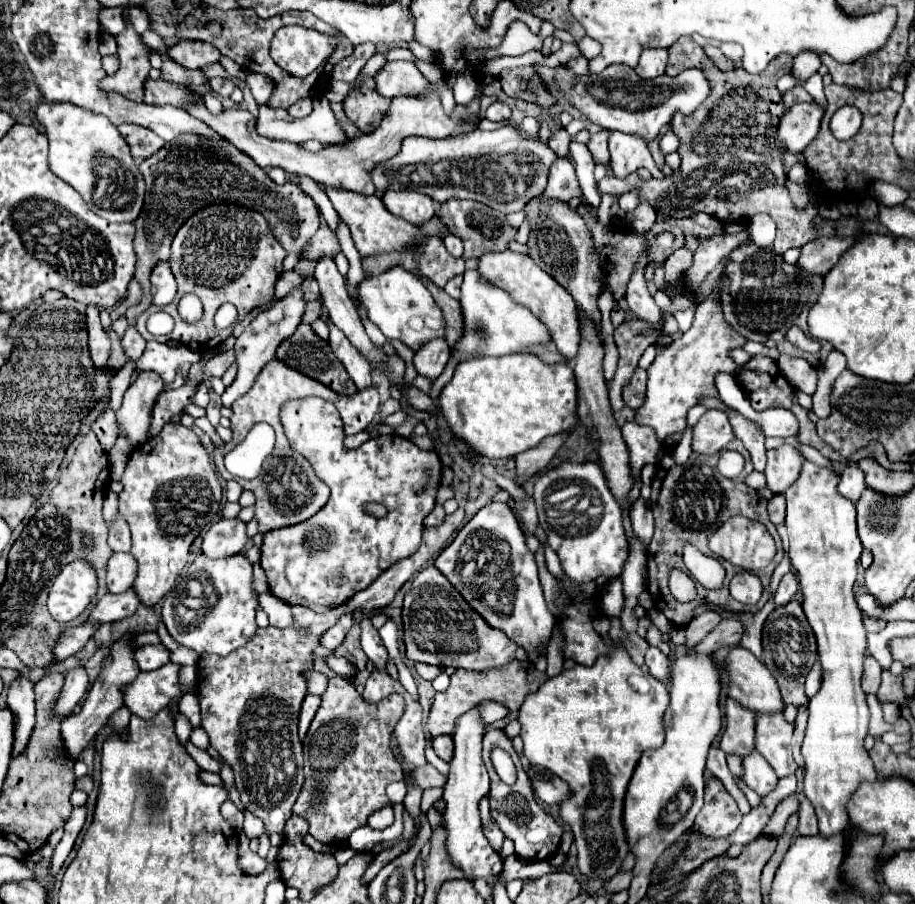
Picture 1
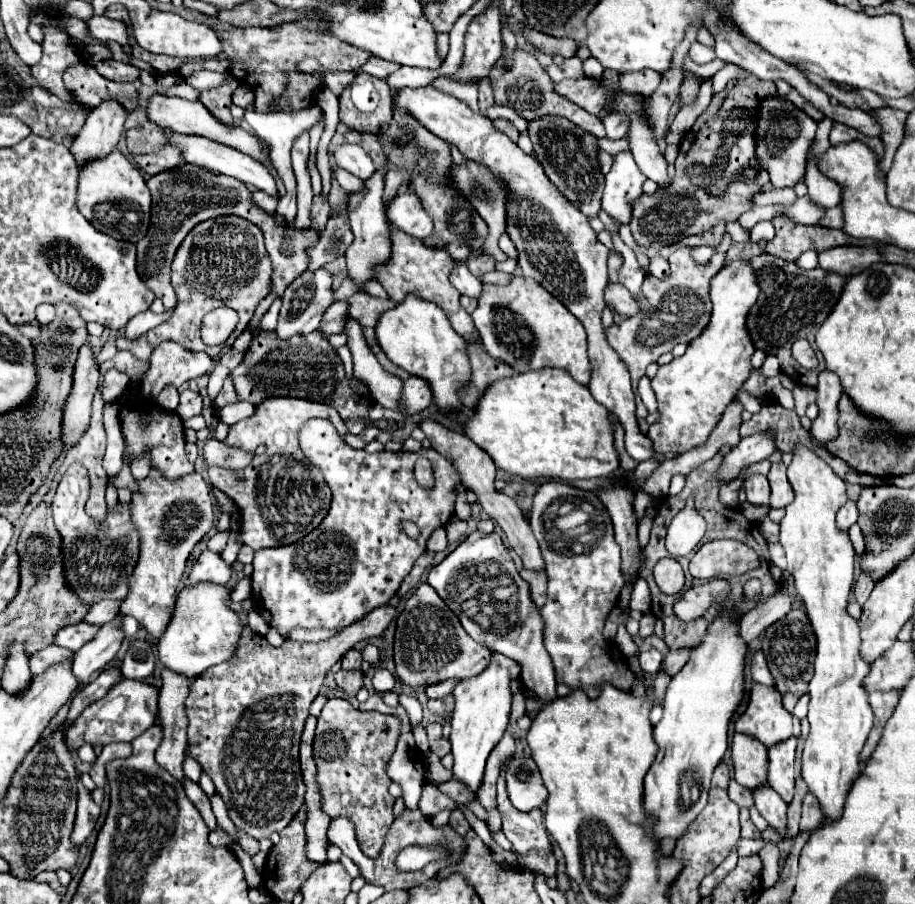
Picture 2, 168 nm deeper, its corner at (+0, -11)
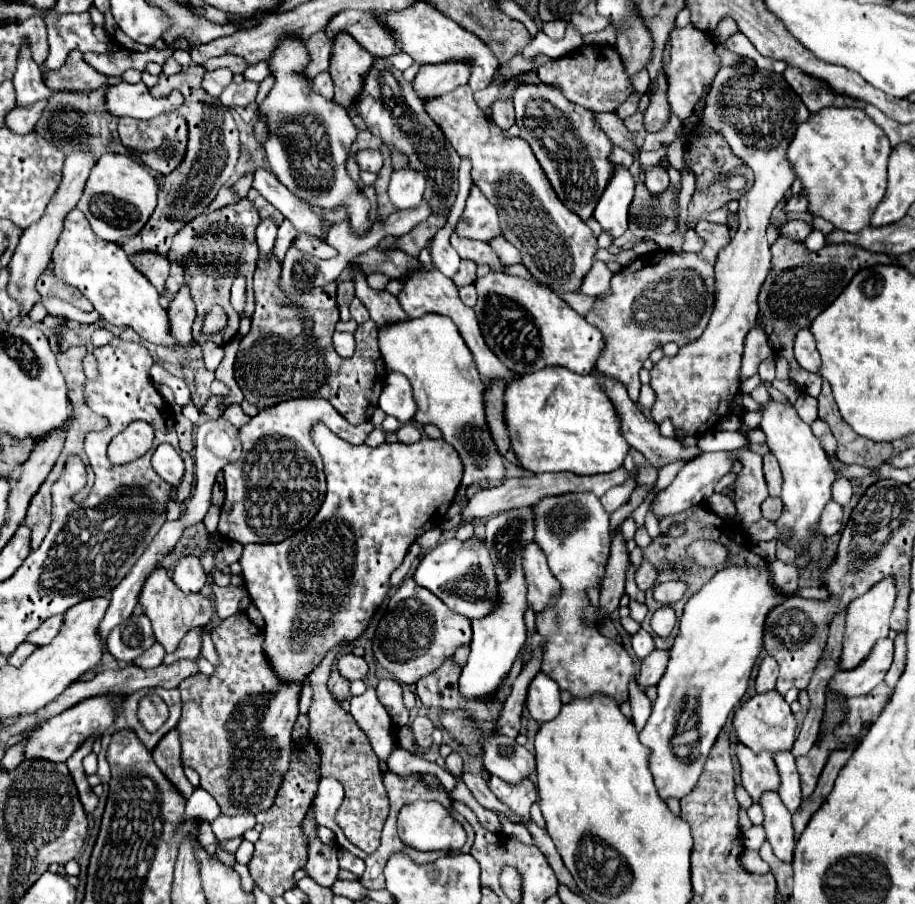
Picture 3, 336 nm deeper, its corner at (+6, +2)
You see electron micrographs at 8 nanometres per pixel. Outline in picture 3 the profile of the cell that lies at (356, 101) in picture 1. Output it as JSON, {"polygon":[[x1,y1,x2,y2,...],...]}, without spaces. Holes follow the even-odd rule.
{"polygon":[[338,33,332,45,330,57,330,75,334,79,334,101,346,109,350,109,362,89,362,81,366,71,372,65,372,55,362,47,356,45,354,37,348,33]]}

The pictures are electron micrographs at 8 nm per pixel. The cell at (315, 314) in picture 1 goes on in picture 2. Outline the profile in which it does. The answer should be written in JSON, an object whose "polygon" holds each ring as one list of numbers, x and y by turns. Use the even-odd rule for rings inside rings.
{"polygon":[[334,302,330,306,330,310,326,310,326,314,322,316,322,334,330,336,330,334,340,334,344,330,344,320,348,316,348,304,346,302]]}

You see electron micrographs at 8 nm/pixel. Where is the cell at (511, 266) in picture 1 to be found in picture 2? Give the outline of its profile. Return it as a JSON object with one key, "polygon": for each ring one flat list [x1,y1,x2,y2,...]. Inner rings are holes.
{"polygon":[[512,276,506,286,484,284,472,320,488,354,496,360,504,360,516,372,550,366,566,370,580,384,588,384,590,362,584,326,562,306,562,302,532,278]]}

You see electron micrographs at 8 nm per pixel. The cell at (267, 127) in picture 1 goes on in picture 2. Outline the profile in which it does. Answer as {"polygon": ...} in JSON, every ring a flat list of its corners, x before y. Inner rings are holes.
{"polygon":[[346,142,346,144,338,146,332,152,332,156,334,156,334,160,336,160,336,164,340,168,348,170,350,174,354,174,354,176,358,176,362,180,370,178,374,174,374,170,376,170,376,166,372,164,370,156,358,144,348,144]]}

